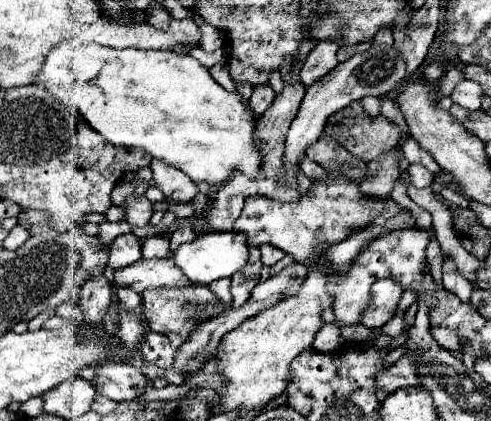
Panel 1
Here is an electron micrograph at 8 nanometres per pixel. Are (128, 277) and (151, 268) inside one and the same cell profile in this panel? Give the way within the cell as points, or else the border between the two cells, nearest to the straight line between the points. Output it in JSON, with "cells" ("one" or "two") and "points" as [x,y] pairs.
{"cells":"one","points":[[140,272]]}

